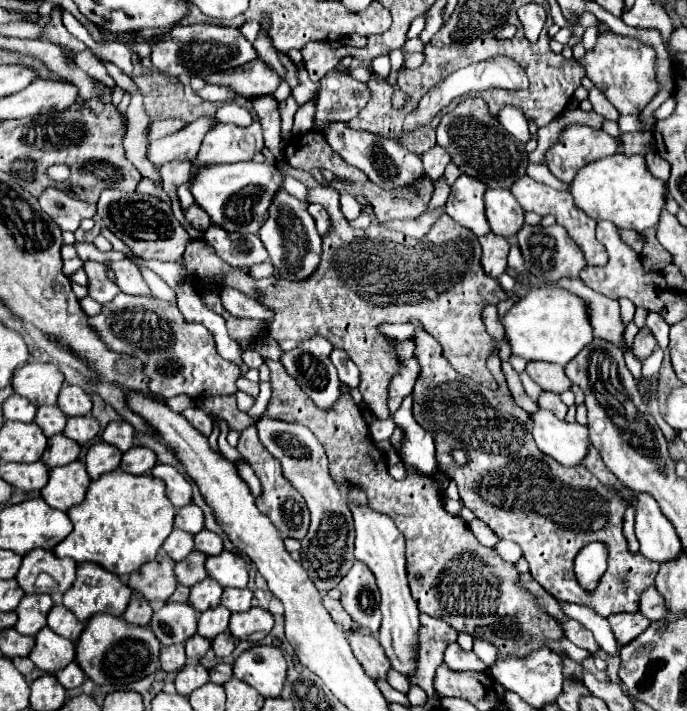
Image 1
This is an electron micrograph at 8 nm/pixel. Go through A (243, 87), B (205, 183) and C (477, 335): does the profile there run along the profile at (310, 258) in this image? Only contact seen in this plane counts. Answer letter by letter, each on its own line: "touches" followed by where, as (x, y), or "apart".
A: apart
B: touches (267, 209)
C: touches (312, 273)

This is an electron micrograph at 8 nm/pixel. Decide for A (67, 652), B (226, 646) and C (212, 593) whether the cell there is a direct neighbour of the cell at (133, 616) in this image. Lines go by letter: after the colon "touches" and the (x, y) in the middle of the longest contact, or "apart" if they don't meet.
A: apart
B: apart
C: apart

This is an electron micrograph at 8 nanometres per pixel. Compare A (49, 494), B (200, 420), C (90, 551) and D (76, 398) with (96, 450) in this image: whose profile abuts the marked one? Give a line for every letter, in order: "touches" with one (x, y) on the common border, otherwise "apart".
A: touches (87, 471)
B: apart
C: touches (105, 473)
D: apart

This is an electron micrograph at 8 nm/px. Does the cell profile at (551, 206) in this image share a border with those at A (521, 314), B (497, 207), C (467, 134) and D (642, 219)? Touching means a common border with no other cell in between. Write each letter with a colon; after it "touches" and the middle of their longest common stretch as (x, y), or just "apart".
A: apart
B: touches (516, 200)
C: touches (517, 179)
D: touches (580, 209)

